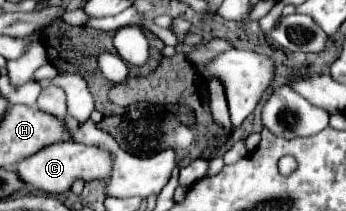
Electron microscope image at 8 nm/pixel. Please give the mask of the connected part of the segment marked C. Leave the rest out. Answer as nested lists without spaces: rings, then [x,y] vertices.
[[[73,140],[47,146],[41,152],[25,158],[25,162],[17,164],[17,172],[27,184],[41,188],[49,194],[61,194],[61,192],[71,190],[71,184],[75,180],[83,180],[83,182],[109,180],[111,168],[113,168],[113,154],[109,150],[101,146],[85,146]]]

